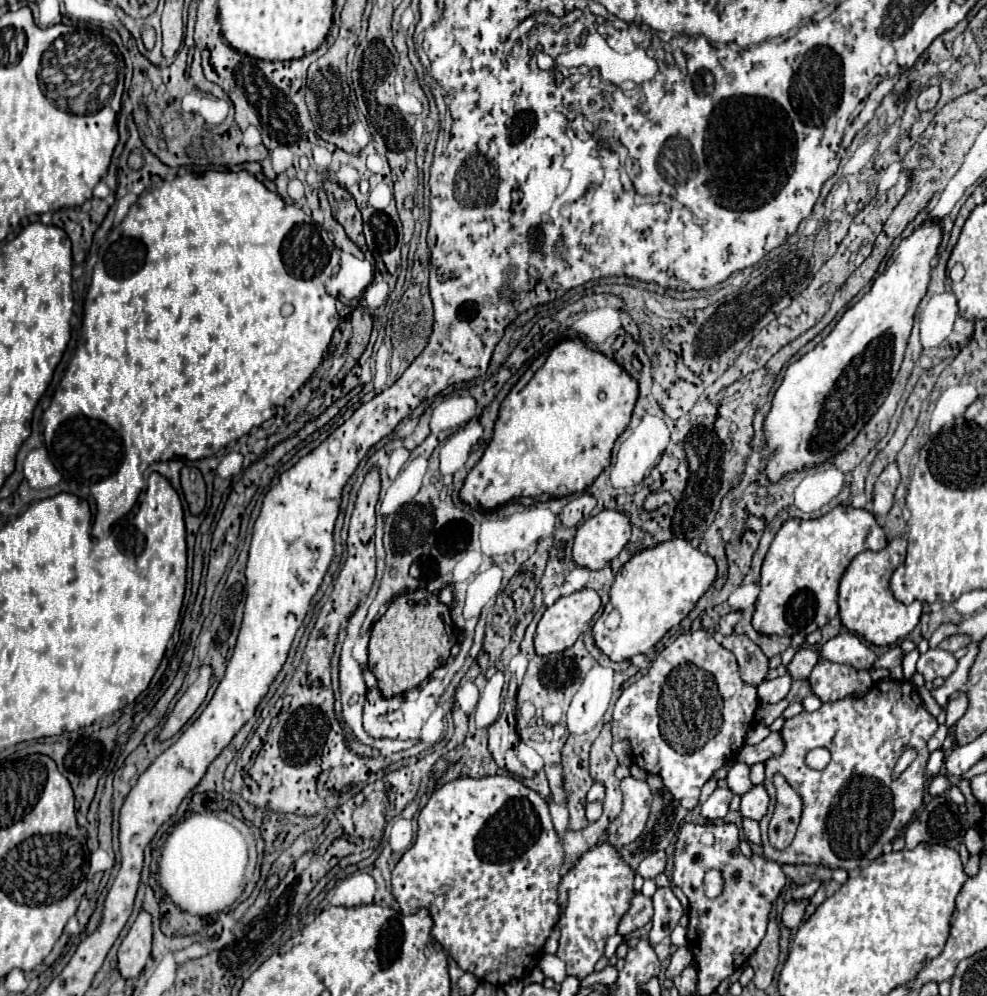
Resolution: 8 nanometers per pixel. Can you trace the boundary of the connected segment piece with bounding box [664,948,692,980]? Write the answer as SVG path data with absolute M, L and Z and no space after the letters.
M676 948L672 958L670 958L670 964L668 964L664 976L670 978L670 980L676 978L690 962L692 962L692 952L688 948Z

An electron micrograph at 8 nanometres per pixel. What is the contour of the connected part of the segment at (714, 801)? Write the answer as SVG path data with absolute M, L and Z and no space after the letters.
M716 788L714 794L702 804L700 808L700 814L710 820L710 822L716 822L716 820L722 820L728 812L728 804L732 800L732 794L728 788Z

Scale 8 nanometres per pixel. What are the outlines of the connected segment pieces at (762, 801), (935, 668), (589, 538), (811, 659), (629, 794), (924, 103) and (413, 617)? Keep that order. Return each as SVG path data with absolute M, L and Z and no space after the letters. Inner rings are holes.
M764 784L752 786L740 800L740 814L744 818L752 818L752 820L760 820L768 810L768 792L764 788Z
M930 648L926 654L920 654L916 662L916 672L924 676L924 680L948 678L956 670L956 658L952 652L944 652L940 648Z
M604 510L582 522L574 538L574 562L588 570L604 568L630 540L630 520L618 510Z
M800 648L792 662L786 666L792 680L806 680L810 676L810 670L814 668L814 662L818 662L816 648Z
M632 776L622 780L622 794L624 794L624 808L620 816L608 826L608 842L616 848L634 842L634 838L642 834L652 802L648 784L634 780Z
M940 86L924 88L918 96L918 110L932 110L940 98Z
M428 590L398 596L374 622L368 644L368 668L378 680L380 694L384 698L392 698L416 688L436 668L446 664L454 644L456 628L446 604ZM410 600L414 600L414 604L408 604Z

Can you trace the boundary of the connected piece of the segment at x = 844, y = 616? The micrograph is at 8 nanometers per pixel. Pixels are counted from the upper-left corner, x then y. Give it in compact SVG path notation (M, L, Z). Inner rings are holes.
M894 538L888 542L888 546L880 552L862 552L858 554L850 566L846 568L842 580L840 580L840 594L838 594L838 606L840 606L840 620L842 624L862 636L864 640L876 644L876 646L890 646L898 638L904 638L910 634L916 624L920 622L922 604L902 604L892 596L890 590L890 576L892 572L904 562L906 558L906 540Z

